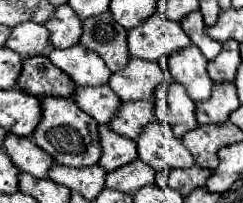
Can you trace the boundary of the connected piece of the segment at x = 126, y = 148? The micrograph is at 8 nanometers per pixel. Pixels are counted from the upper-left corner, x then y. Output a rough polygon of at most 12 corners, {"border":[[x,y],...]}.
{"border":[[99,126],[99,166],[107,172],[139,158],[133,140]]}

